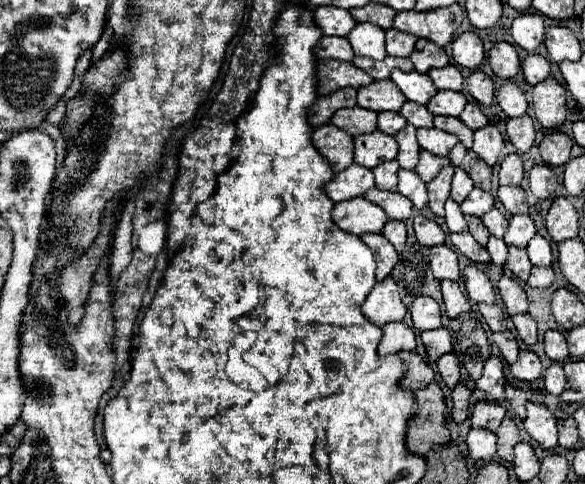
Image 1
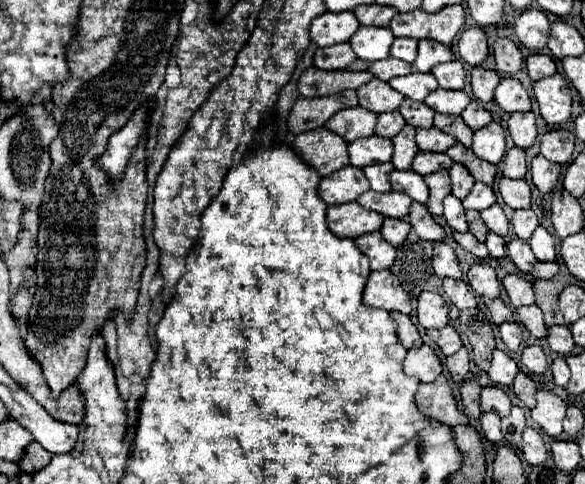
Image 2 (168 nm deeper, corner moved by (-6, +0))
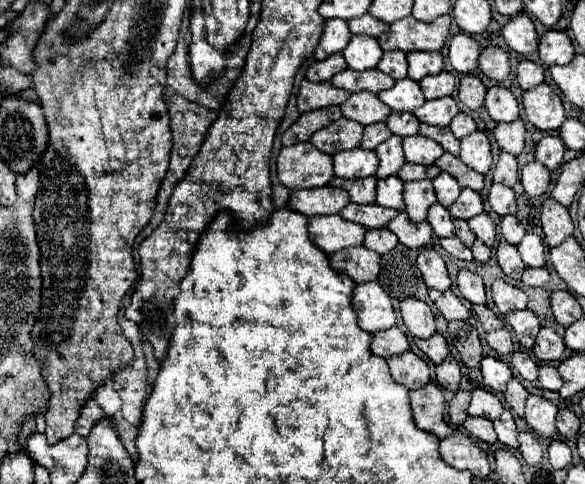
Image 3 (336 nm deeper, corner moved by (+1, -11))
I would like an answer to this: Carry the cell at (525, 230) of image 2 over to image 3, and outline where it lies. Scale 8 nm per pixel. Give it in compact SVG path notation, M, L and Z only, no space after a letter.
M512 215L502 217L500 231L502 231L502 237L504 237L508 243L512 243L512 245L518 245L520 239L526 235L526 229L524 229L524 225L520 223L520 219L518 219L518 217L512 217Z

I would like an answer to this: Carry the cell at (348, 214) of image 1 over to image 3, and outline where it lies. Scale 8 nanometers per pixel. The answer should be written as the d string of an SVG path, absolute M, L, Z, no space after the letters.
M316 215L310 217L308 231L314 245L318 245L324 253L334 253L346 247L362 245L368 229L358 223L350 223L340 215Z

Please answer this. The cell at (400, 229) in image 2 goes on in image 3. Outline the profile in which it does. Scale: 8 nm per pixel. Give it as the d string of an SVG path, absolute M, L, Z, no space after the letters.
M368 229L366 233L366 239L364 239L364 247L376 251L378 255L384 255L388 251L392 251L398 243L398 237L388 229Z

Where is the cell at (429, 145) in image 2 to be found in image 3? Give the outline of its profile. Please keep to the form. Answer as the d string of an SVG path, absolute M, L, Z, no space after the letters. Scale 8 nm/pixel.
M422 135L406 137L402 141L402 145L404 145L404 155L406 155L408 163L432 165L444 153L444 149L436 141L428 139L428 137L422 137Z

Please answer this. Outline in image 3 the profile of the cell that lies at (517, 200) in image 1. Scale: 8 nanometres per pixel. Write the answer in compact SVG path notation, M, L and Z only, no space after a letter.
M492 185L490 189L490 195L488 195L488 201L490 201L490 207L500 215L516 215L518 207L516 207L516 197L514 197L514 191L504 187L504 185Z

